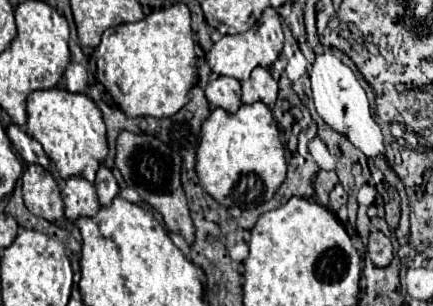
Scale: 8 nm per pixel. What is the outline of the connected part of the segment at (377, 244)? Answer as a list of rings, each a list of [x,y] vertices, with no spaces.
[[[371,232],[367,244],[367,256],[377,268],[385,268],[393,260],[393,246],[391,240],[383,232]]]

